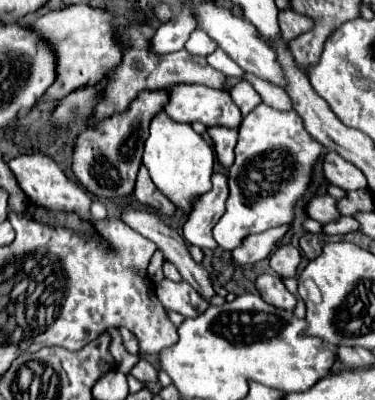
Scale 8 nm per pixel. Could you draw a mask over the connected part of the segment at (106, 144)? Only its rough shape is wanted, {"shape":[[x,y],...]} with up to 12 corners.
{"shape":[[167,91],[83,131],[73,173],[101,199],[135,187],[149,121]]}

